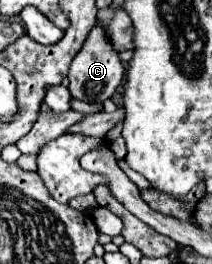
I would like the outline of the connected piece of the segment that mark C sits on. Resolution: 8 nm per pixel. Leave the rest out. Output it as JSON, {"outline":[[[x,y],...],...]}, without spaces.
{"outline":[[[93,27],[83,49],[73,57],[71,67],[69,67],[69,93],[73,99],[81,99],[87,103],[103,103],[109,99],[119,83],[123,81],[125,67],[119,59],[119,55],[113,51],[109,41],[105,39],[105,29],[103,27]]]}

